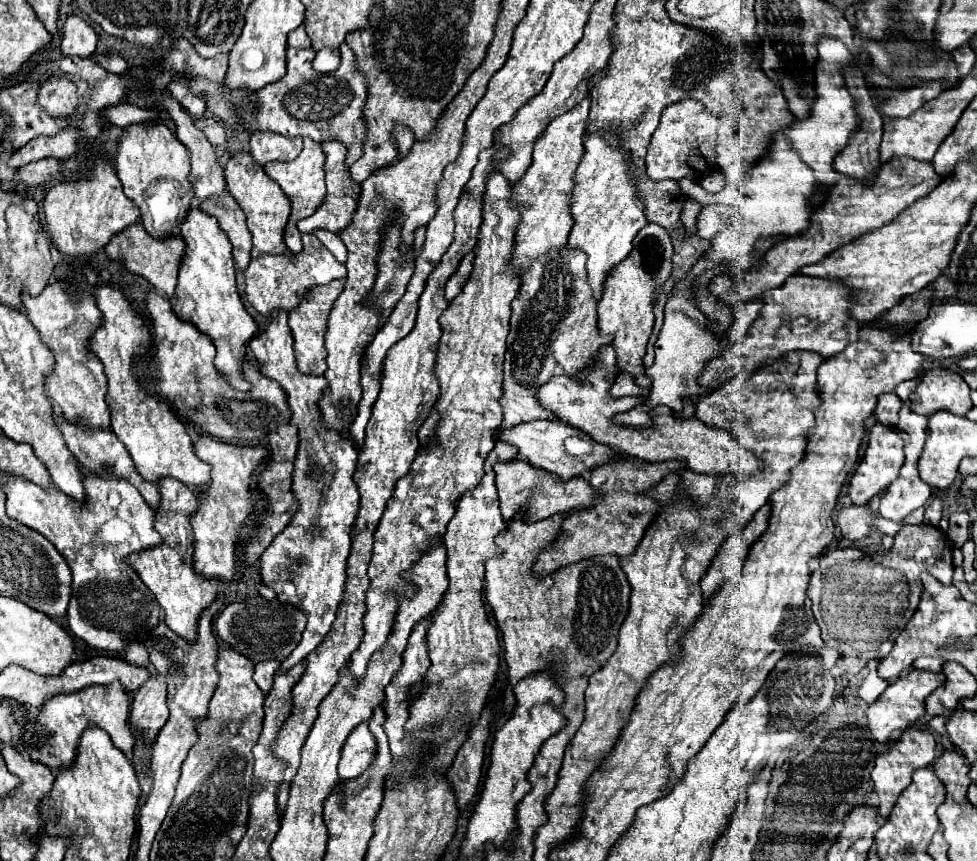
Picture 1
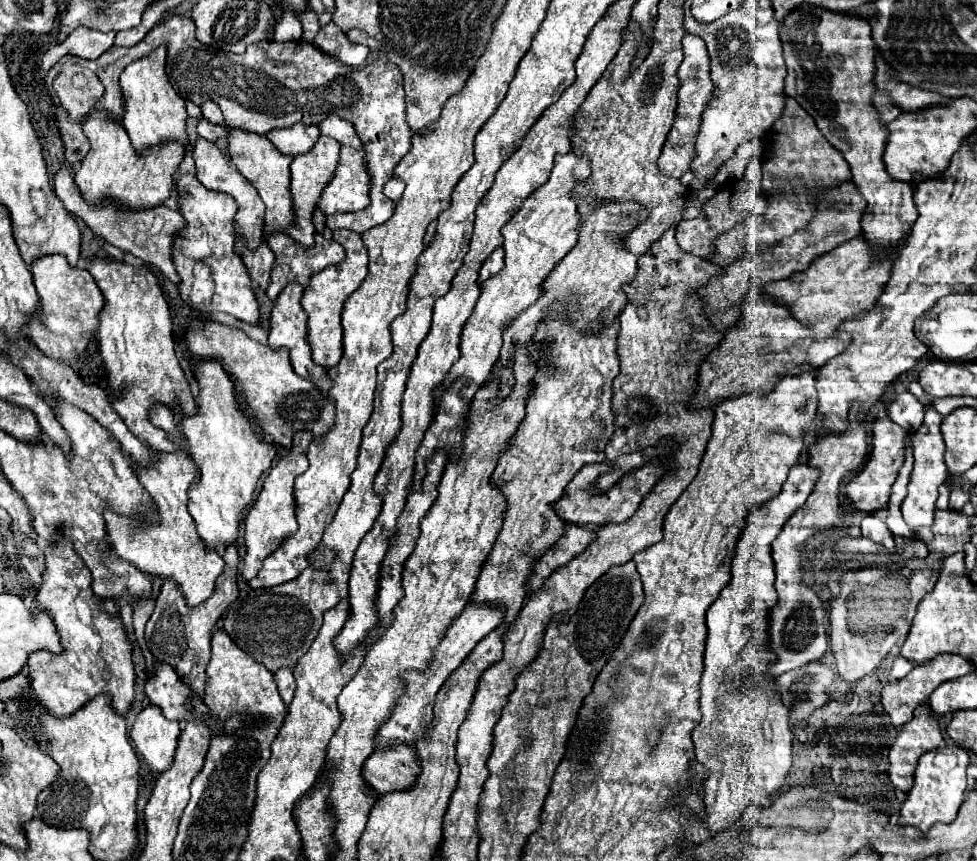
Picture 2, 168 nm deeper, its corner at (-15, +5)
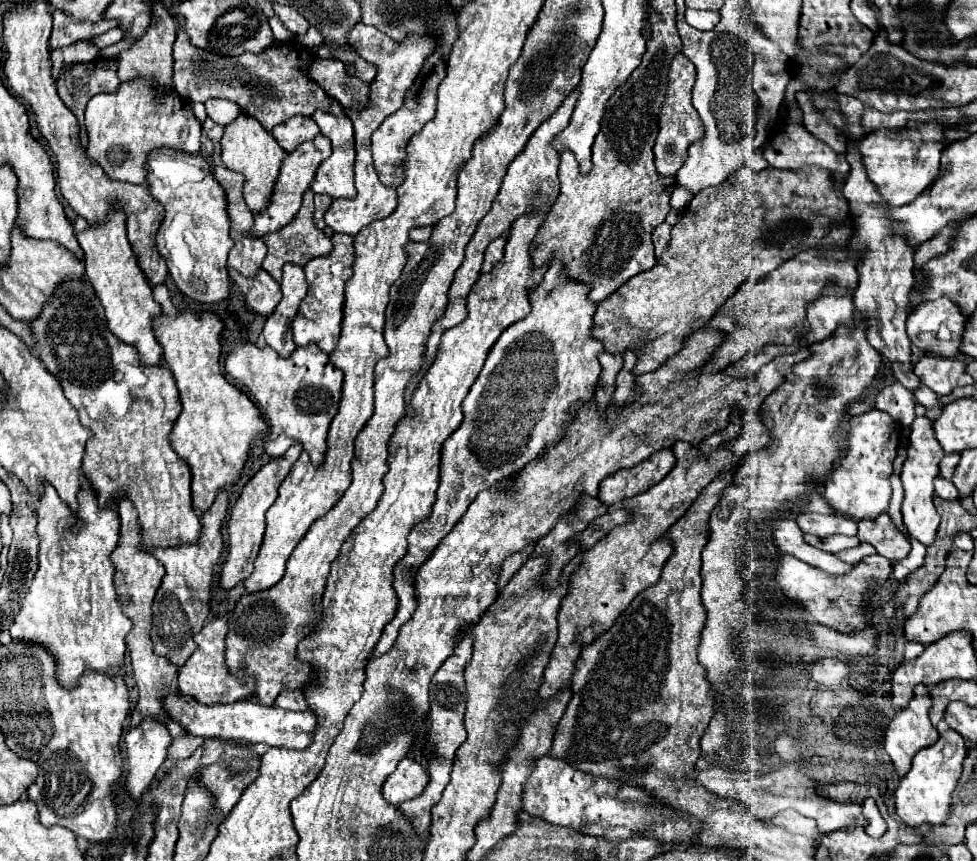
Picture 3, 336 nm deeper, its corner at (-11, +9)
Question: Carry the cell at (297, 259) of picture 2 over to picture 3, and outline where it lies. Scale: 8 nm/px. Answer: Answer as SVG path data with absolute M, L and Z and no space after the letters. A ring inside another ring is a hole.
M305 191L303 195L303 205L299 209L299 213L295 215L295 219L291 223L287 223L283 229L279 231L273 231L273 233L267 233L265 235L265 245L267 245L267 257L263 261L263 269L275 279L279 281L281 277L281 269L285 263L295 263L295 265L305 265L307 261L319 257L319 255L325 255L331 251L331 239L321 231L317 229L315 221L313 221L313 211L315 211L315 205L313 205L313 191Z

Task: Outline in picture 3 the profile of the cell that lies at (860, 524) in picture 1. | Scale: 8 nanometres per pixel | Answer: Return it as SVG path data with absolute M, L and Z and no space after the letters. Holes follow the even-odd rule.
M883 513L875 519L859 521L857 525L859 525L857 537L861 541L871 543L877 549L877 553L887 557L889 561L897 563L909 555L909 551L911 551L909 539L895 527L895 523L891 521L891 517L887 513Z

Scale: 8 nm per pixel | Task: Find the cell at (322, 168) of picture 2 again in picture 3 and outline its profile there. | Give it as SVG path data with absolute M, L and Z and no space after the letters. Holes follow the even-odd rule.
M317 135L315 139L299 145L299 149L295 149L291 155L287 155L281 163L281 171L279 171L279 177L275 181L275 187L273 187L273 193L271 193L271 201L267 205L265 211L261 213L255 213L255 225L251 227L251 235L255 237L263 237L265 233L271 233L271 231L277 231L281 227L285 227L299 211L301 207L301 197L303 193L311 187L311 181L315 177L315 171L319 167L319 163L323 159L327 159L331 155L331 145L325 137Z

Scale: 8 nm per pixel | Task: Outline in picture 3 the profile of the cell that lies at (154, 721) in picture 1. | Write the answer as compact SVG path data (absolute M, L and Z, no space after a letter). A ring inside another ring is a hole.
M143 721L143 725L129 729L129 733L125 735L125 791L133 799L141 799L141 795L151 787L159 767L167 759L167 749L171 741L173 739L161 721Z

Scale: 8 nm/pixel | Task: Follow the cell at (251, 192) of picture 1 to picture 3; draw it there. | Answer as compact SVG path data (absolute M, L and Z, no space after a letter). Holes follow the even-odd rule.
M241 113L231 125L225 127L225 135L221 139L221 161L227 169L245 175L243 199L253 213L267 207L267 203L271 199L273 185L279 175L281 161L285 157L287 157L285 149L275 141L275 137L255 117Z

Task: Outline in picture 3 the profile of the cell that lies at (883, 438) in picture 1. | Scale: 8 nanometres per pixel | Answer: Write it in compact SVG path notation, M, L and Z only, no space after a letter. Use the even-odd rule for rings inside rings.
M871 409L863 415L849 419L849 445L845 457L839 459L835 471L825 481L823 499L835 509L835 513L853 519L875 519L885 513L891 499L889 475L893 473L893 459L897 455L899 437L897 423L883 411Z

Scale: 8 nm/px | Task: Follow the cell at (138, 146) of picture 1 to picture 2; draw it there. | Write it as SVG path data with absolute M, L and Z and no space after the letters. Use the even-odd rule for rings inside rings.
M159 47L151 55L127 65L121 73L121 89L125 95L125 115L121 123L137 153L143 153L147 147L161 145L163 141L179 141L185 147L185 153L191 153L185 131L185 101L177 95L165 75L165 47Z

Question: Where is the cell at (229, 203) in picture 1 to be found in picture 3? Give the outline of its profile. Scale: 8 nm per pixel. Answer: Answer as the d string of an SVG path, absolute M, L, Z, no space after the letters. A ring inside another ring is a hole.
M229 269L229 277L239 285L241 293L245 295L247 307L253 313L259 315L271 315L281 299L281 287L279 283L267 273L267 271L259 271L253 279L251 277L243 277L241 273L235 273L235 269Z

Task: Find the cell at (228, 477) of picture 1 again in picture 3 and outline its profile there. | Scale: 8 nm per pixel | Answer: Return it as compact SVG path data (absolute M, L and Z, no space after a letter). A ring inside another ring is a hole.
M177 311L177 315L161 313L153 321L155 339L163 347L167 365L175 375L179 399L181 399L181 407L183 407L183 411L171 431L171 447L191 469L193 507L199 513L203 513L211 507L211 503L215 501L215 497L221 489L231 489L231 485L239 479L239 475L245 467L253 437L267 433L267 427L265 427L263 419L259 417L259 409L251 403L251 399L243 391L233 387L221 373L219 359L221 359L223 327L225 327L223 321L211 311Z

